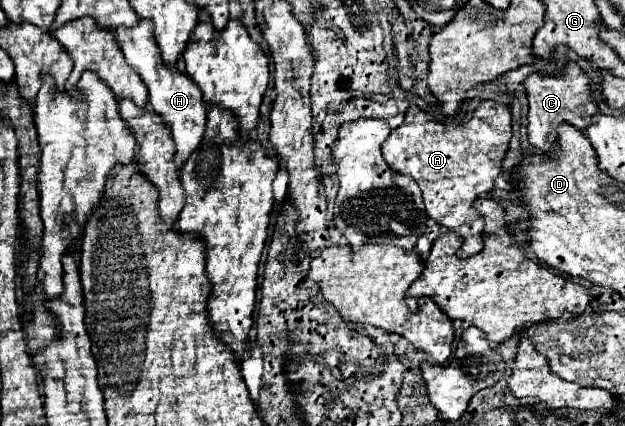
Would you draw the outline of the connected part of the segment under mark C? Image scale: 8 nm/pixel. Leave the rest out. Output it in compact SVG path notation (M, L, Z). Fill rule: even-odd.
M568 63L560 77L554 75L540 75L534 73L526 79L526 91L530 101L530 113L528 113L528 139L534 147L548 153L550 147L558 141L556 129L562 123L570 123L576 129L586 129L594 115L598 113L596 99L592 99L592 79L584 75L584 71L576 63Z

